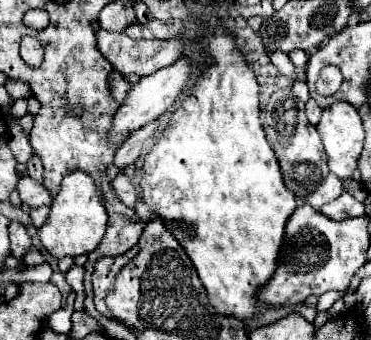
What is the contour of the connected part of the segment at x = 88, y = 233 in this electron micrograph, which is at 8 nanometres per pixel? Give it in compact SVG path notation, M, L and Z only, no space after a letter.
M73 171L63 179L61 191L55 195L51 203L51 213L43 223L43 227L39 227L37 235L43 249L57 259L89 255L103 239L105 223L107 223L107 211L97 195L95 181L91 179L91 175L83 171Z

